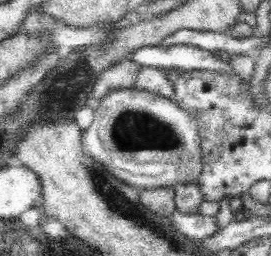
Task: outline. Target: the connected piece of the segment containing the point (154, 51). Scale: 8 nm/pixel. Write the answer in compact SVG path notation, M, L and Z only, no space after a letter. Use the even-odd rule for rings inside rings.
M180 44L165 47L163 45L142 46L140 49L128 54L126 60L141 64L143 67L181 68L191 70L212 70L213 72L231 71L231 65L217 59L211 51L199 47Z

